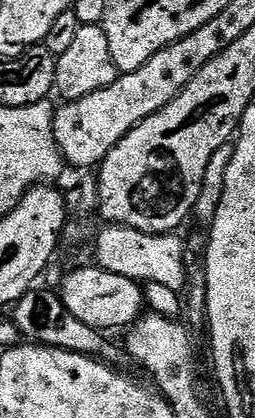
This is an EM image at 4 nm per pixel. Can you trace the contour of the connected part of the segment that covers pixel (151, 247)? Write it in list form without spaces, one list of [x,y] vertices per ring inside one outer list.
[[[104,225],[101,228],[100,236],[96,239],[95,262],[103,271],[138,277],[141,284],[157,283],[183,292],[186,256],[184,257],[184,243],[179,239],[179,234],[147,235],[138,229],[119,225]]]

